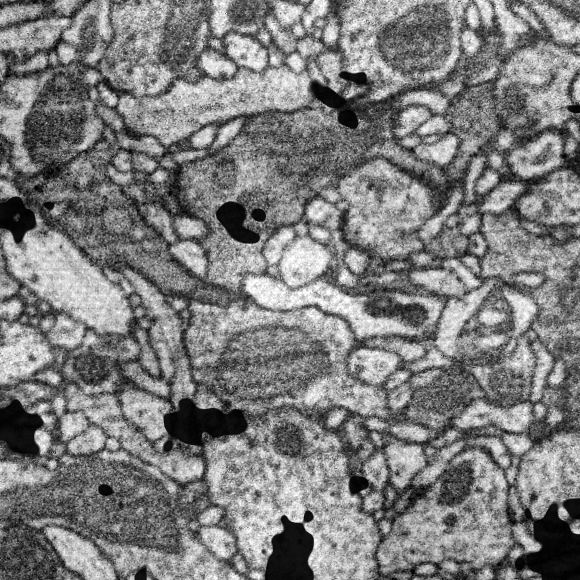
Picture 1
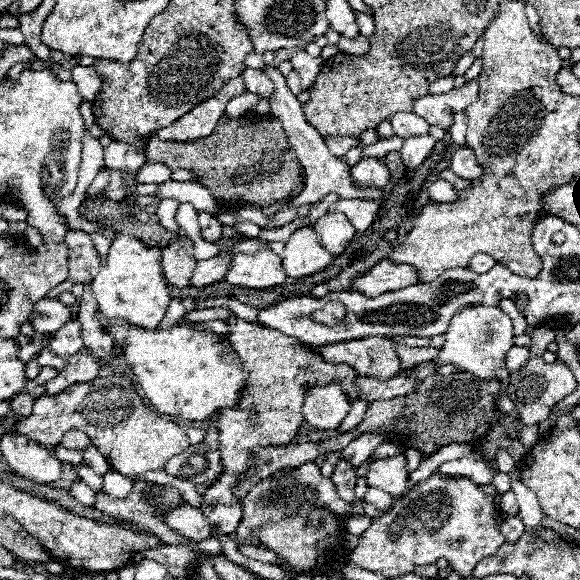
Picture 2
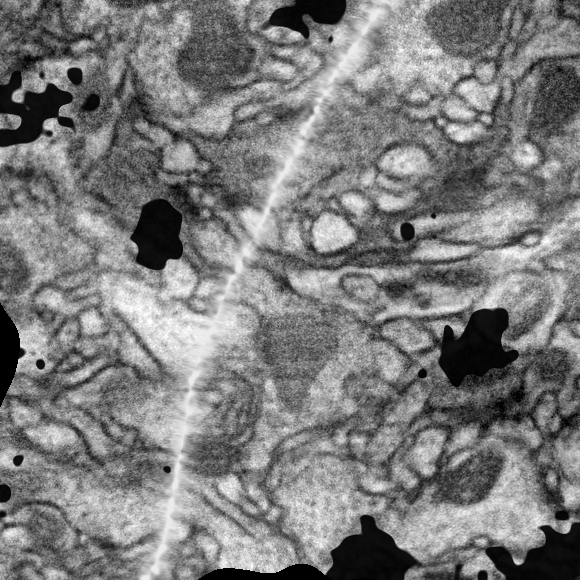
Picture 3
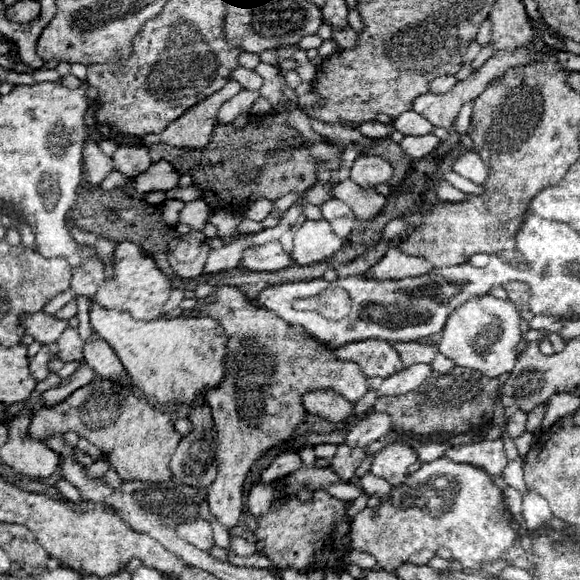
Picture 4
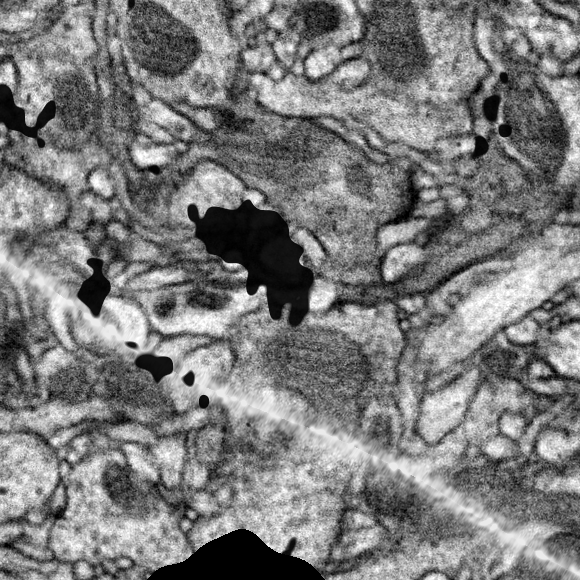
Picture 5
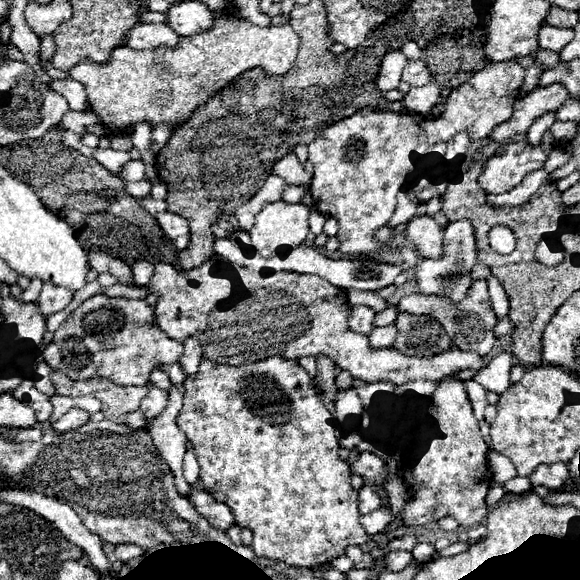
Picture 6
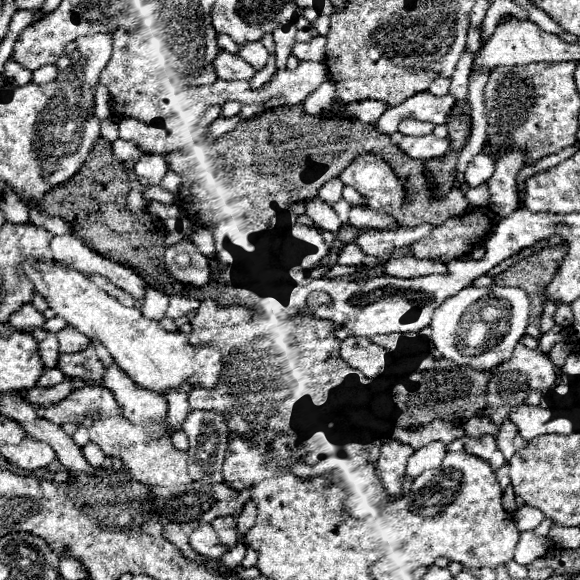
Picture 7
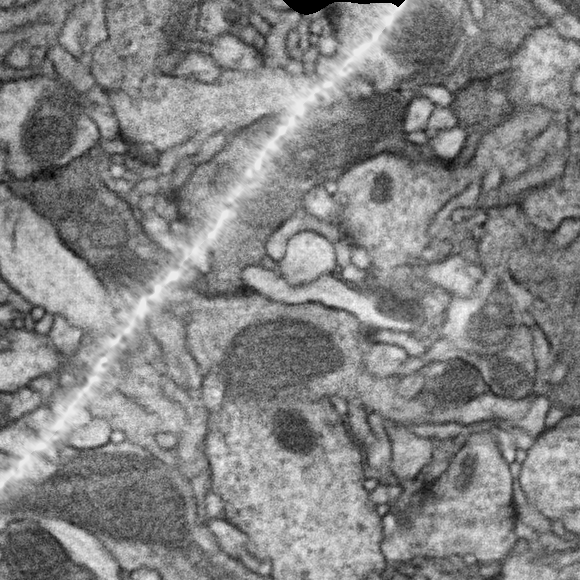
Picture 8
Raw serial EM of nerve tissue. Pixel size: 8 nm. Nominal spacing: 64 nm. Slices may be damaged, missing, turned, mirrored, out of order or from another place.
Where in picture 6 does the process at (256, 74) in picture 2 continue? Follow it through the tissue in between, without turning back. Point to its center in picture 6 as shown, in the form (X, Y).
(146, 36)

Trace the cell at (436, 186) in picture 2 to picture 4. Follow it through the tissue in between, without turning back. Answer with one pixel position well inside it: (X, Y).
(444, 192)

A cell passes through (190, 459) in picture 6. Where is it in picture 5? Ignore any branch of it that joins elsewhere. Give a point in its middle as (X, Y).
(351, 521)

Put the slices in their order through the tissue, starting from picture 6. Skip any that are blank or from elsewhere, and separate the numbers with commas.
6, 8, 1, 5, 7, 3, 4, 2

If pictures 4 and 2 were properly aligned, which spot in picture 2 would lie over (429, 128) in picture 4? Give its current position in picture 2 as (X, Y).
(429, 131)

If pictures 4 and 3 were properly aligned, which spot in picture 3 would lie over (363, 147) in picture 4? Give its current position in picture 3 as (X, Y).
(402, 133)

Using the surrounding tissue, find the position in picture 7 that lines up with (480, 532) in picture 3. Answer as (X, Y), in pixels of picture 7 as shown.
(440, 551)

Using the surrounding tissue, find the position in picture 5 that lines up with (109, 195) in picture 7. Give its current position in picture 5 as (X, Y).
(486, 194)

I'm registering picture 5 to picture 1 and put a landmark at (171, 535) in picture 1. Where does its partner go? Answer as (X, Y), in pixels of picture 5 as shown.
(403, 536)

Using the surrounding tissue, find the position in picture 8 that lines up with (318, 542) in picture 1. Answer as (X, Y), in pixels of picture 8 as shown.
(323, 536)

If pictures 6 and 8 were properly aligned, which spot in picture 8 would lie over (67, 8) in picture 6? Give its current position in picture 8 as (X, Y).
(103, 29)

